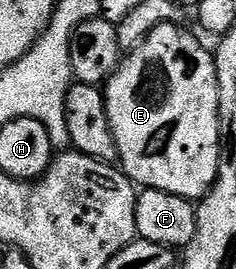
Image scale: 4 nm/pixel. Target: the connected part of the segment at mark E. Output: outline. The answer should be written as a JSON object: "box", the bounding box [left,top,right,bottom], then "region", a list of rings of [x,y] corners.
{"box":[104,22,220,200],"region":[[[173,22],[152,28],[145,40],[119,61],[113,76],[104,83],[104,93],[122,173],[139,187],[200,200],[212,188],[220,164],[216,64],[213,53],[182,28]]]}

